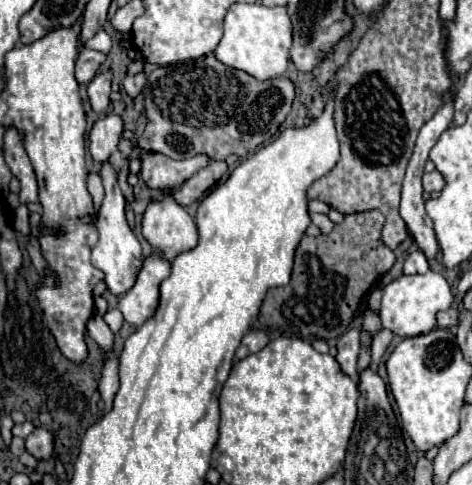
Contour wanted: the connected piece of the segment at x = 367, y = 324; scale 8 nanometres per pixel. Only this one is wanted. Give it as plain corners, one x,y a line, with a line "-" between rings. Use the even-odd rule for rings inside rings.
369,307
365,309
365,315
363,315
363,331
367,331
371,337
375,337
381,331
381,319

